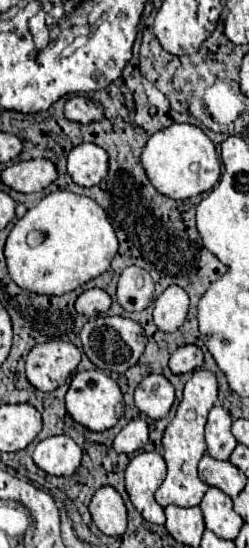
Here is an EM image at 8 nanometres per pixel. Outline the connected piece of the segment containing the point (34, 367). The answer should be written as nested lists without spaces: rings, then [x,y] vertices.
[[[45,342],[33,346],[27,356],[27,380],[41,392],[53,392],[75,372],[81,352],[71,342]]]

